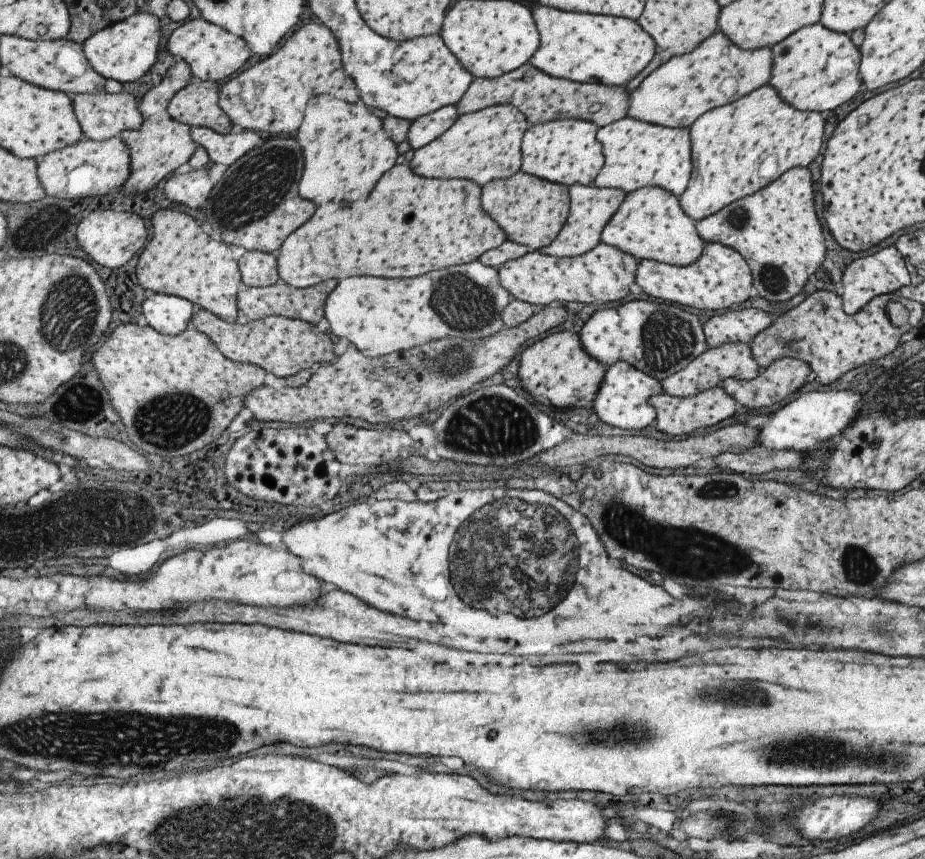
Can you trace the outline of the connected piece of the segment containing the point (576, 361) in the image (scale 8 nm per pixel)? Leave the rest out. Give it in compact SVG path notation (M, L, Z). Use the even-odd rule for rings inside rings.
M571 331L553 332L527 346L519 354L519 382L532 400L558 408L591 407L601 384L606 366L581 346L578 334Z

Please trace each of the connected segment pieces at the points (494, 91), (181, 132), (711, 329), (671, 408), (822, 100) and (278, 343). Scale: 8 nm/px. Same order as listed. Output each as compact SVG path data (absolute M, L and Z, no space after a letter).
M525 63L492 79L473 78L463 96L456 102L455 108L458 114L462 115L488 106L508 104L516 106L516 109L524 114L529 126L555 119L580 119L602 127L626 116L629 99L630 96L623 85L578 83L549 76Z
M176 60L161 77L157 86L154 86L140 102L140 110L145 118L144 125L138 131L126 130L121 134L122 139L130 146L132 156L132 175L124 185L126 191L134 194L147 192L155 188L159 180L163 180L167 174L171 174L175 168L185 164L193 156L195 144L193 138L189 138L189 128L186 124L172 119L167 112L169 102L174 94L189 83L191 76L190 66L181 60Z
M752 307L737 311L723 310L702 324L706 346L715 348L723 343L750 343L773 320L769 313Z
M721 386L708 388L690 397L672 397L661 392L648 398L648 403L655 409L656 414L653 427L671 436L691 435L696 432L695 430L709 428L723 422L725 418L733 416L735 402L736 400L732 399Z
M817 22L774 44L771 76L768 83L784 103L798 111L829 112L857 94L862 82L858 76L860 52L849 35L830 31Z
M198 307L194 312L192 326L207 335L225 358L260 366L265 372L271 372L278 377L294 375L300 370L309 369L311 364L321 365L335 360L332 353L334 344L329 336L320 332L314 324L299 319L273 315L240 325L225 322L211 314L211 311Z

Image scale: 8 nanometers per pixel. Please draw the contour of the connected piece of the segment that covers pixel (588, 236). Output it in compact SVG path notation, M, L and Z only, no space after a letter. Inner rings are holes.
M574 184L568 187L568 195L570 196L570 207L566 221L553 242L537 250L543 254L552 257L574 257L591 250L600 242L600 233L603 227L618 209L626 192L613 188L597 188L593 184L587 186Z

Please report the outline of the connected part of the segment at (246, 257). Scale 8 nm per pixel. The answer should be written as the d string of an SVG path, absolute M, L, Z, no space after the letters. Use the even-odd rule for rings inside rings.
M245 251L236 263L245 286L266 287L279 279L274 253Z

